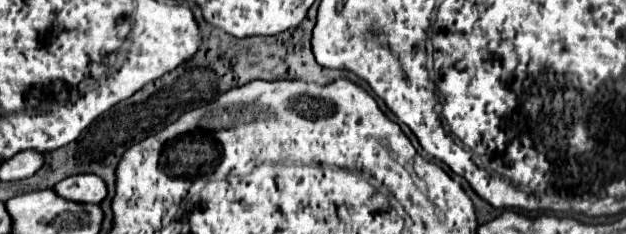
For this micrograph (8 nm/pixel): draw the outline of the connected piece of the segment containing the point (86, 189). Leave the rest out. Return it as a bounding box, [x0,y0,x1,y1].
[53,175,107,203]

